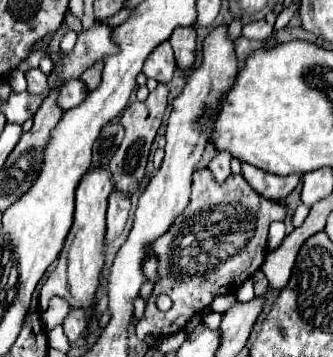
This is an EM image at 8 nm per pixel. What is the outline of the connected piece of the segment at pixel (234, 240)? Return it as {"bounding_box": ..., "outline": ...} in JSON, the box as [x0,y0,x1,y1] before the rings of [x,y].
{"bounding_box":[136,168,286,340],"outline":[[[208,168],[196,170],[192,178],[190,204],[178,220],[174,220],[172,228],[150,244],[152,252],[158,256],[160,276],[154,284],[152,298],[168,294],[172,298],[172,308],[168,312],[160,312],[156,306],[150,306],[148,298],[144,316],[136,326],[136,336],[144,340],[146,336],[168,336],[180,332],[188,320],[202,308],[210,306],[216,296],[234,294],[242,282],[246,282],[264,264],[268,252],[268,228],[272,222],[284,220],[284,216],[286,206],[262,198],[254,188],[250,188],[242,174],[232,174],[226,182],[218,184]]]}

